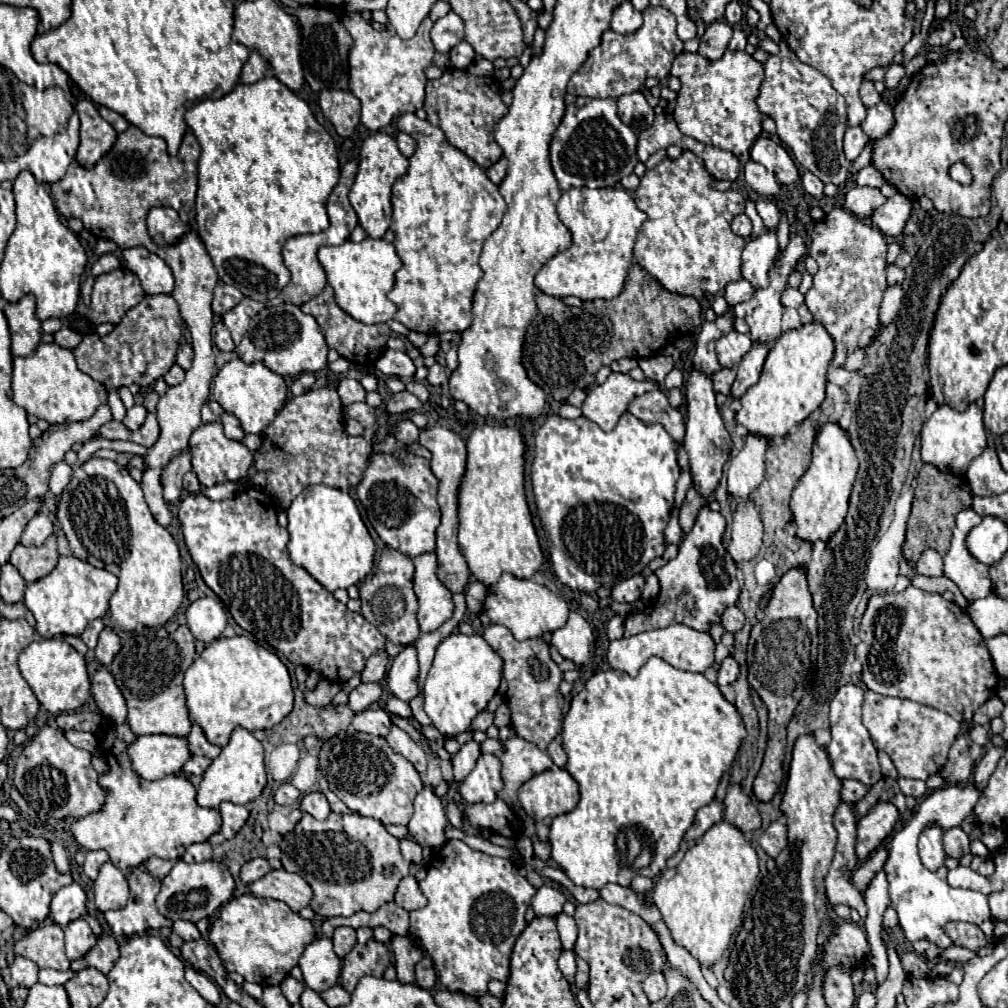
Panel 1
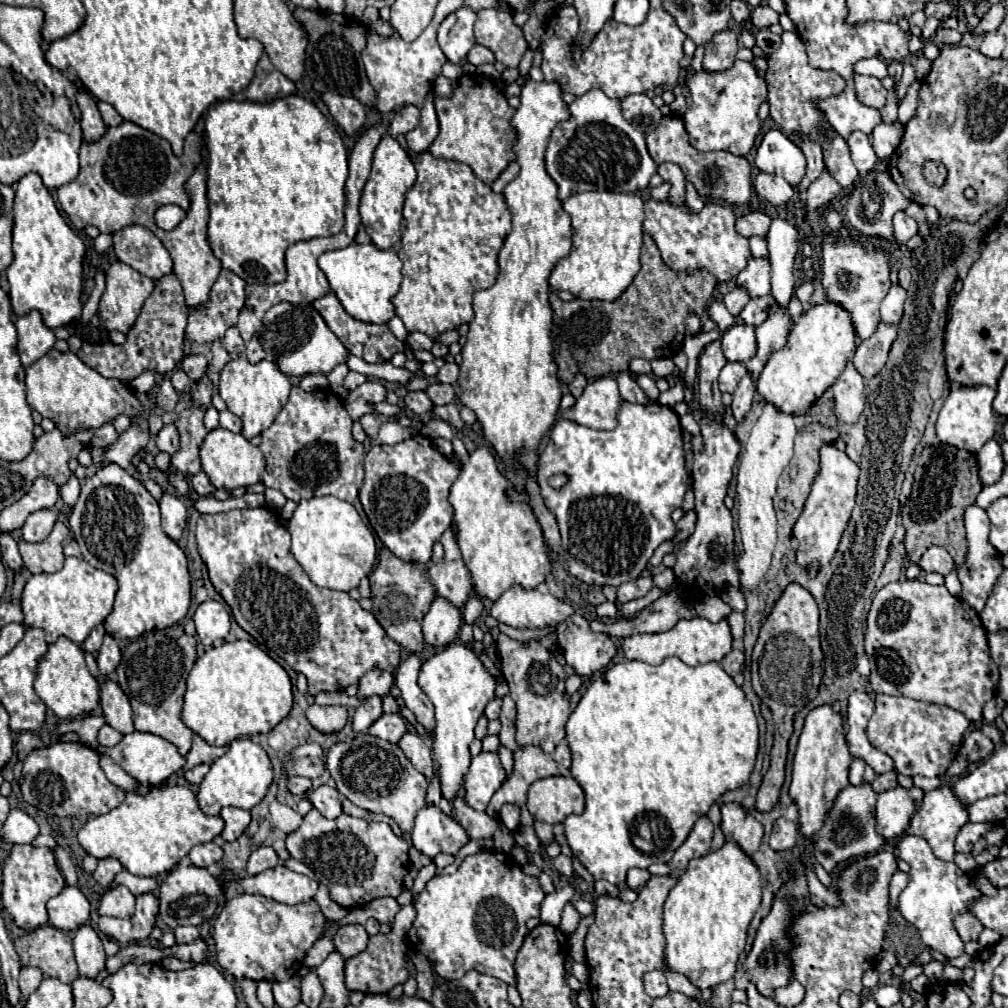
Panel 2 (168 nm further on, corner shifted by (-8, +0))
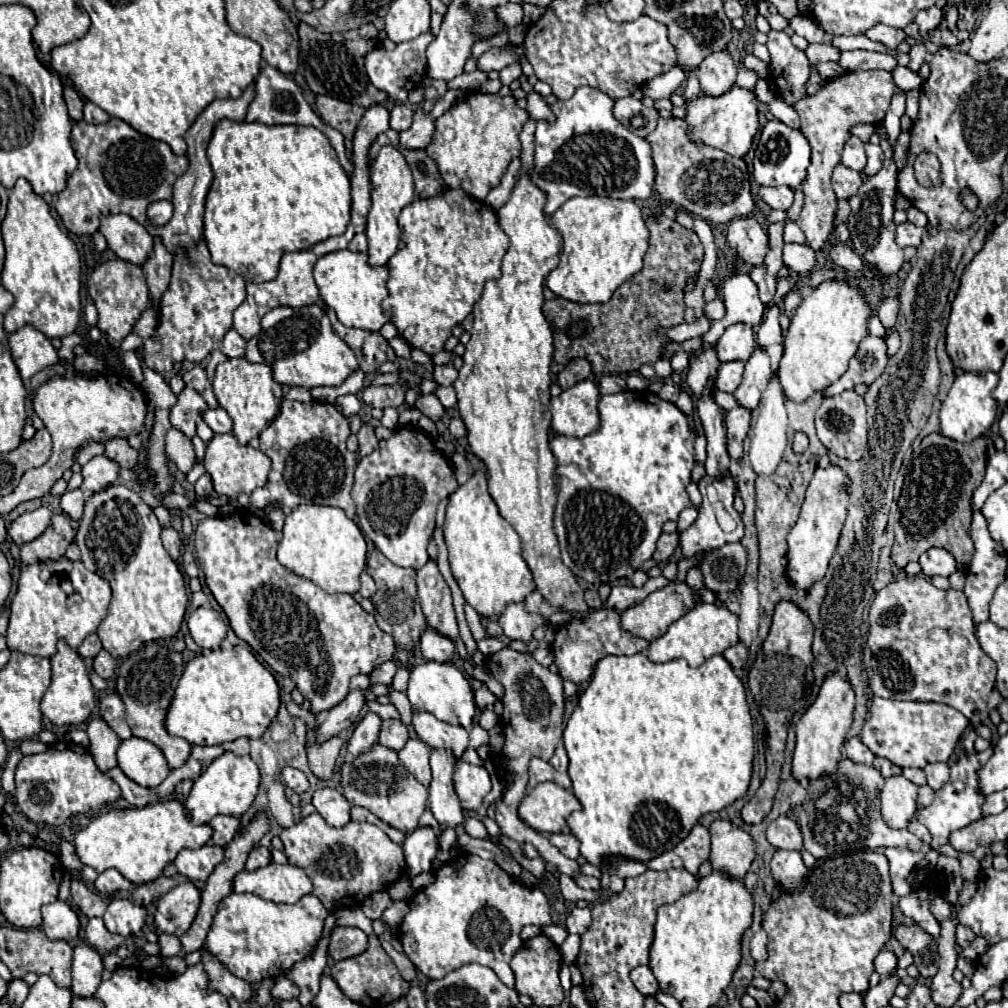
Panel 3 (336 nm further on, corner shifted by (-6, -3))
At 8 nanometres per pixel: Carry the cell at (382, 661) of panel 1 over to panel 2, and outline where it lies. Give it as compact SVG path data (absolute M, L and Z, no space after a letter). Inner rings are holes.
M372 669L368 671L360 681L358 681L358 693L356 697L362 701L362 699L368 699L372 695L386 695L390 693L390 687L394 683L394 675L388 673L388 671L382 671L382 669Z

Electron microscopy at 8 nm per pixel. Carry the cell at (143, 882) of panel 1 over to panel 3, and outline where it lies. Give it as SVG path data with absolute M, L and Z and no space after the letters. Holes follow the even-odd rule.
M92 918L88 922L88 926L86 926L86 942L90 946L94 946L96 950L100 950L100 952L112 952L112 950L116 950L118 946L124 944L124 940L126 940L124 936L110 932L104 926L102 918Z

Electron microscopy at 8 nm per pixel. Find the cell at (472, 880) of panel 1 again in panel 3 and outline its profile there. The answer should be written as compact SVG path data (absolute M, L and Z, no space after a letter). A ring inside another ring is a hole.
M460 854L460 856L452 858L452 860L448 860L440 870L436 870L436 880L434 880L430 886L426 886L424 890L418 890L418 892L412 896L412 900L410 900L410 912L406 914L406 918L404 918L402 926L400 926L400 942L402 942L402 946L404 946L404 954L406 954L406 956L414 962L414 966L416 966L424 976L428 976L430 980L444 978L448 972L458 970L458 968L464 966L464 964L482 964L482 966L492 968L492 970L496 972L496 976L498 976L508 988L514 988L514 974L512 974L512 970L510 970L510 960L512 960L512 956L518 952L518 948L520 948L520 944L522 944L522 940L520 940L520 930L522 930L522 926L526 926L526 924L536 924L536 926L546 926L546 924L550 924L552 920L550 920L550 912L548 912L548 910L550 910L548 898L544 896L544 892L542 892L540 888L528 888L528 886L520 884L514 876L510 876L508 872L504 872L504 870L502 870L496 862L492 862L492 860L484 860L484 858L474 856L474 854Z

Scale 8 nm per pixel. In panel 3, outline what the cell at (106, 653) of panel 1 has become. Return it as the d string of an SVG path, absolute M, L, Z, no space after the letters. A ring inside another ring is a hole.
M100 650L98 656L94 658L94 670L104 680L110 680L114 676L114 670L116 670L116 660L106 650Z

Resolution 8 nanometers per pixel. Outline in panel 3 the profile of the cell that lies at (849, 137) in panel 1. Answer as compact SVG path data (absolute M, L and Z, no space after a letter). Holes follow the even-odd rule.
M850 136L844 152L842 152L842 164L856 170L856 172L864 172L866 168L866 154L864 154L864 142L856 136Z

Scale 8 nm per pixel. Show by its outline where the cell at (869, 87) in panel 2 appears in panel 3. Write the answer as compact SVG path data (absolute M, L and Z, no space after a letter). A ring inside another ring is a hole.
M866 70L866 72L846 72L844 76L830 80L816 96L806 96L798 100L794 110L800 116L804 136L812 146L812 164L808 166L808 176L802 182L804 206L798 218L798 226L804 230L810 248L820 250L830 232L834 228L834 212L836 212L836 194L832 190L832 170L840 162L842 146L850 138L850 126L858 122L876 124L884 120L884 114L890 106L892 94L898 88L892 82L892 74L886 70Z

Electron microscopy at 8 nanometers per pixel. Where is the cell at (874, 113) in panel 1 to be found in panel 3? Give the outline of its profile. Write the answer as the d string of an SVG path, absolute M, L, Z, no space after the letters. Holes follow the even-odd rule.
M866 144L866 156L868 156L868 164L866 164L866 168L864 168L864 174L868 174L868 176L872 176L872 174L876 174L880 168L882 168L882 164L884 164L884 154L882 154L882 148L878 146L878 144Z

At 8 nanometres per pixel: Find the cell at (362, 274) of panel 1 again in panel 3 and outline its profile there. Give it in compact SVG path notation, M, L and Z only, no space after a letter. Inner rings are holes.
M338 250L322 256L314 266L314 280L320 290L322 300L336 312L338 320L344 326L362 328L362 330L380 330L390 322L390 314L382 310L382 300L388 296L386 266L370 266L368 254Z

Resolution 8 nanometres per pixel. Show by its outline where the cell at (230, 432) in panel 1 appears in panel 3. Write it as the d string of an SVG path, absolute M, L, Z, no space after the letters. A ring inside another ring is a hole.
M208 408L202 414L202 418L214 432L232 432L232 418L228 416L228 412L224 408L216 408L216 410Z

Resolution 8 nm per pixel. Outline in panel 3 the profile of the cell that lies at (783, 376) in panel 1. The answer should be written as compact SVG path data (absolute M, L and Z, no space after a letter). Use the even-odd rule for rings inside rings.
M844 280L822 282L808 298L804 298L804 302L798 306L796 314L792 316L788 334L784 338L784 354L776 368L776 376L778 376L780 386L788 400L802 404L816 392L834 384L846 372L850 358L858 350L858 344L868 336L868 316L870 314L872 314L872 310L864 300L862 290L858 286L850 286Z

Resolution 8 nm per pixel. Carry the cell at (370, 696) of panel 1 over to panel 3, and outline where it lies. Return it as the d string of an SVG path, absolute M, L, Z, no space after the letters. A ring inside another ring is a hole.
M368 712L358 726L354 728L354 734L348 740L348 752L352 756L358 756L358 752L364 752L366 748L370 748L370 744L376 744L378 740L378 732L380 732L380 716L374 712Z

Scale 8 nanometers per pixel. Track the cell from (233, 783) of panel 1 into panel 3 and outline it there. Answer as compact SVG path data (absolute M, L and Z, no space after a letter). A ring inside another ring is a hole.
M224 752L194 782L184 806L194 824L208 824L218 814L230 814L230 816L240 818L252 806L258 794L258 786L260 786L260 770L256 762L250 756L238 756L234 752Z

